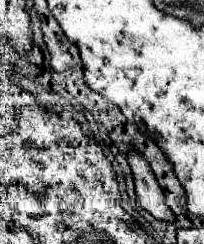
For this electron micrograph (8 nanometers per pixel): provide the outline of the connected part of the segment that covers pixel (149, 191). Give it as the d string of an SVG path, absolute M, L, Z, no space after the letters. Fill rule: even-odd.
M131 150L131 154L127 154L127 160L133 172L137 200L141 208L145 208L157 220L173 222L175 220L173 212L165 206L163 188L159 186L159 182L155 182L155 174L151 174L151 168L147 166L147 160L143 158L143 154L135 154L135 150Z

